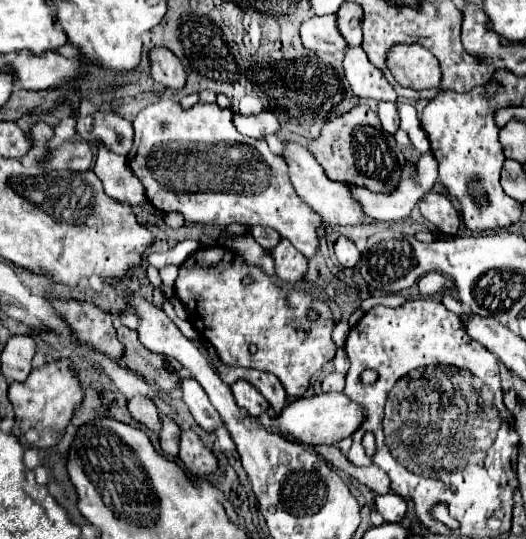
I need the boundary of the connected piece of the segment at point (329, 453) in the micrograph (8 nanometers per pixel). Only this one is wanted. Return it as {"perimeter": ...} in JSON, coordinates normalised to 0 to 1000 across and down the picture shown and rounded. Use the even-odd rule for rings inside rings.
{"perimeter":[[[599,827],[603,842],[610,842],[614,850],[622,850],[622,857],[629,857],[637,868],[644,872],[663,872],[667,857],[652,846],[652,839],[641,827]]]}

